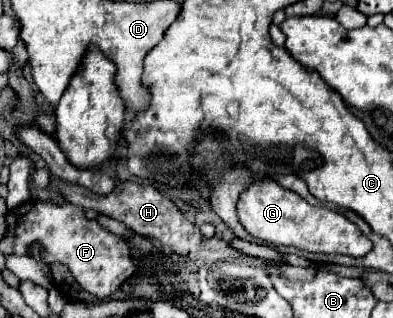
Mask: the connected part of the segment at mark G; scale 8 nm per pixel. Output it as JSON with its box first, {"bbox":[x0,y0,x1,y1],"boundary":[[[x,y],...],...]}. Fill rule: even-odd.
{"bbox":[238,180,372,256],"boundary":[[[272,180],[256,182],[240,194],[238,216],[242,226],[254,238],[276,246],[292,246],[302,252],[348,254],[348,256],[364,256],[372,248],[372,242],[348,218],[344,218],[336,210],[312,206],[304,202],[296,192],[284,190]]]}

